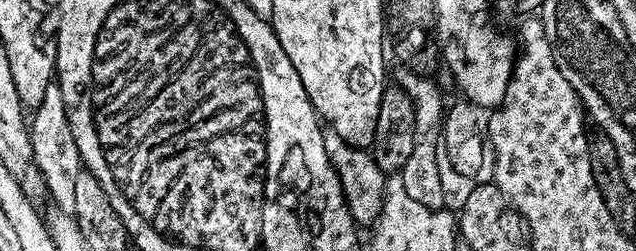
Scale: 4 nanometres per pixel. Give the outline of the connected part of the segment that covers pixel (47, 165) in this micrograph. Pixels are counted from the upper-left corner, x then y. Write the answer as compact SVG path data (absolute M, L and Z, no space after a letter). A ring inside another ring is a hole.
M49 93L34 110L29 125L33 160L40 171L44 188L48 189L54 206L65 213L74 214L76 207L76 181L83 169L83 157L76 143L69 111L57 93Z

